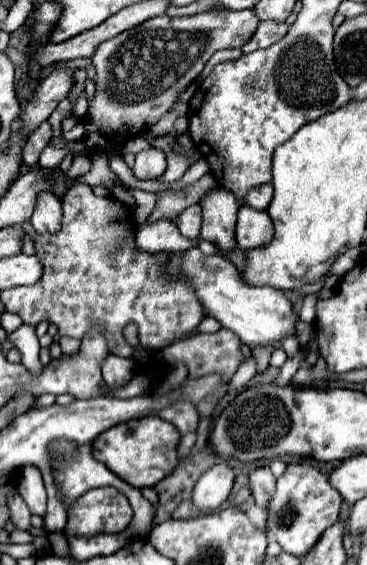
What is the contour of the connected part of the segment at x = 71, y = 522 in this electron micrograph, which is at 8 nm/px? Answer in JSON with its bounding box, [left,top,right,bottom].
[67,487,133,535]

